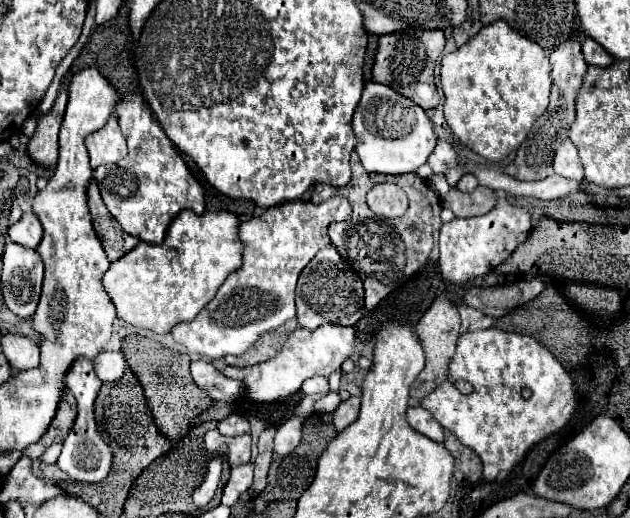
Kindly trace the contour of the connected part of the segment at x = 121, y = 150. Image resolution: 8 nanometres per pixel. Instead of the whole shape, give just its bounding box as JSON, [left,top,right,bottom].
[86,116,128,168]

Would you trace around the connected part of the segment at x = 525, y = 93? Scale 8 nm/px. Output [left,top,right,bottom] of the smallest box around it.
[440,20,550,162]

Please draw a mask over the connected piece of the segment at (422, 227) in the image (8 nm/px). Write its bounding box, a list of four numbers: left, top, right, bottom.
[312,152,442,310]

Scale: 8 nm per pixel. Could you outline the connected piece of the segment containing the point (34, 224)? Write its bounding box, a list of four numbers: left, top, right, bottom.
[8,212,42,248]

